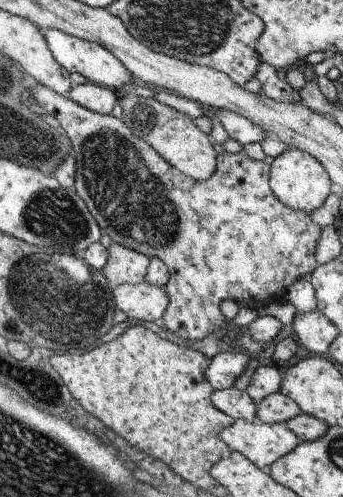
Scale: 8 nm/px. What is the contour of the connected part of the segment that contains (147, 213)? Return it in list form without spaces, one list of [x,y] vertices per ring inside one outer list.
[[[29,79],[28,85],[28,89],[31,89],[31,95],[35,98],[37,105],[43,108],[49,115],[52,114],[55,116],[62,130],[67,134],[69,140],[71,140],[70,144],[74,155],[74,163],[76,164],[76,179],[73,187],[77,191],[77,194],[85,201],[86,207],[93,214],[103,234],[108,234],[112,238],[113,243],[132,248],[134,251],[143,253],[149,258],[158,256],[166,264],[170,275],[164,287],[170,301],[160,321],[164,329],[171,330],[176,335],[181,336],[182,339],[202,340],[214,330],[226,326],[226,318],[221,314],[221,310],[219,309],[219,304],[223,300],[234,299],[239,303],[250,303],[252,305],[257,302],[263,302],[263,300],[266,300],[267,303],[280,300],[285,297],[289,286],[299,279],[305,279],[306,276],[312,274],[318,267],[319,264],[315,259],[315,247],[323,228],[313,222],[309,213],[290,209],[281,201],[278,201],[278,198],[273,194],[270,187],[270,165],[264,161],[250,159],[244,152],[237,154],[223,152],[224,154],[217,155],[215,172],[206,181],[198,181],[189,175],[183,174],[172,164],[169,164],[143,138],[137,136],[135,132],[131,132],[131,128],[127,128],[127,124],[124,124],[122,119],[115,118],[112,115],[101,115],[89,111],[83,108],[83,106],[75,104],[66,95],[61,96],[61,94],[49,90],[47,86],[36,83],[34,80]]]

